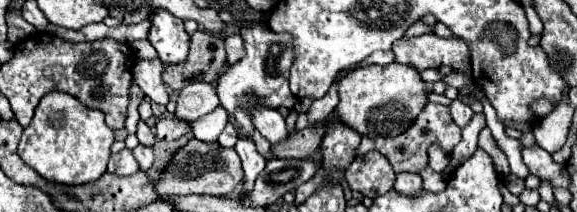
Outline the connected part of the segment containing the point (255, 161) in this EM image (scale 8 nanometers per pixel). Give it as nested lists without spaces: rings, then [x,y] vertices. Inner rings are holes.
[[[239,140],[235,150],[237,150],[237,154],[239,154],[241,162],[243,162],[243,172],[245,172],[245,178],[243,178],[245,182],[243,182],[241,196],[247,196],[253,190],[255,180],[263,172],[267,160],[255,150],[255,144],[251,140]]]

